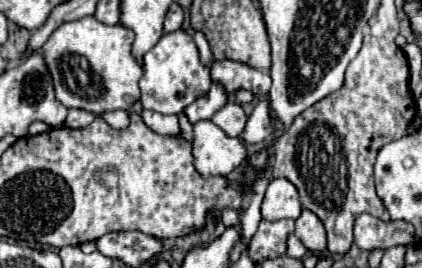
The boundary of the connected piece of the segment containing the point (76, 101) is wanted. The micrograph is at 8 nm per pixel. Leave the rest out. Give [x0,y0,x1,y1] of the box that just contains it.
[42,17,142,115]

